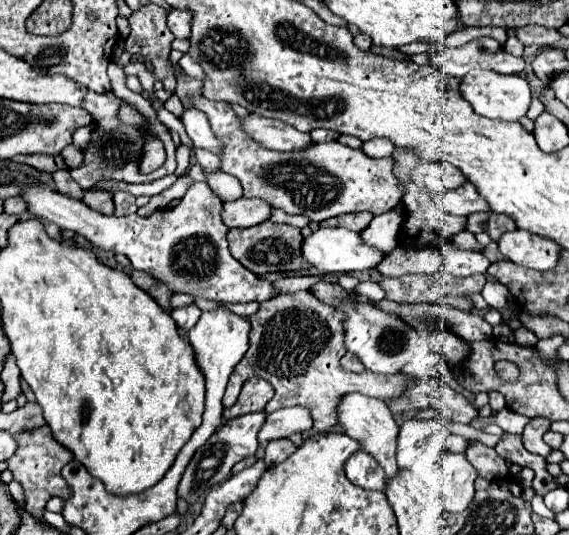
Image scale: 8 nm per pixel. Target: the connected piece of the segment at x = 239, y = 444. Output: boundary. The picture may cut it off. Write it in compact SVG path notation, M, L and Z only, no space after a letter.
M263 411L249 413L249 415L243 415L243 417L237 417L237 419L231 419L225 425L221 425L215 431L215 435L203 447L197 449L197 453L193 455L191 463L187 465L187 469L183 473L183 479L181 479L179 491L177 491L179 497L183 497L189 503L189 509L193 505L203 503L207 489L211 485L223 483L229 477L229 473L231 473L231 469L233 469L233 465L237 461L241 461L241 459L245 459L249 455L255 455L257 443L259 443L257 441L257 433L263 427L263 423L265 423L265 413Z

